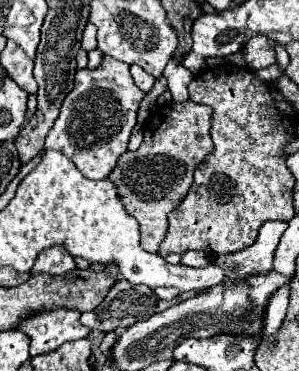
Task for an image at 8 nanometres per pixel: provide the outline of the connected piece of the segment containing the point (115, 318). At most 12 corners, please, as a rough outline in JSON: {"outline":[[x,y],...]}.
{"outline":[[116,280],[102,306],[80,322],[100,332],[122,330],[193,297],[160,300],[148,286]]}

